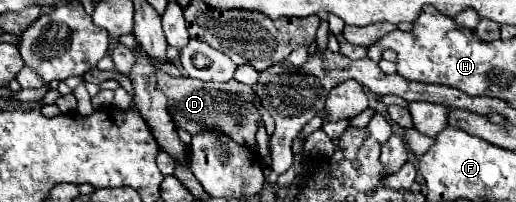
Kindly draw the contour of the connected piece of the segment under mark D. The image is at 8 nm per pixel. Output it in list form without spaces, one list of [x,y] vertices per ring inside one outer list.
[[[164,71],[156,73],[158,77],[158,89],[166,93],[168,97],[168,109],[178,129],[186,129],[190,135],[196,135],[202,129],[220,129],[226,135],[230,135],[238,145],[248,145],[250,149],[256,147],[256,129],[260,121],[260,113],[256,105],[252,103],[254,89],[250,85],[228,81],[228,83],[216,83],[216,81],[196,81],[190,77],[170,77]]]

